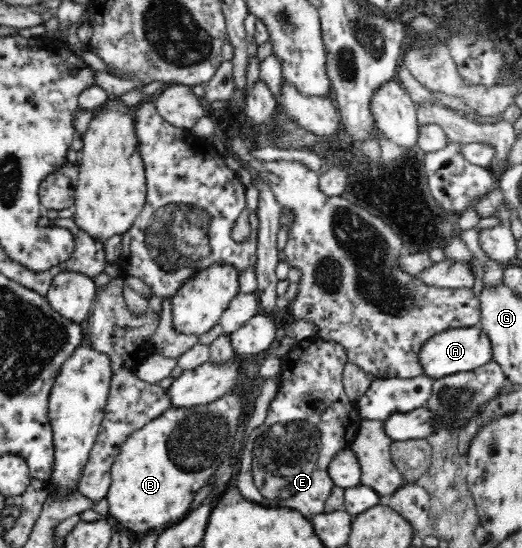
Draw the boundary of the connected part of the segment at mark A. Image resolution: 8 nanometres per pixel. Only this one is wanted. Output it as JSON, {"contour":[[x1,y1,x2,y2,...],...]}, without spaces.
{"contour":[[478,326,446,330,429,339,421,350,421,363,425,367,425,375,438,378,456,372,475,370,493,361,493,345,489,335]]}

